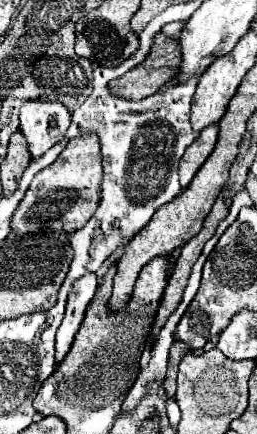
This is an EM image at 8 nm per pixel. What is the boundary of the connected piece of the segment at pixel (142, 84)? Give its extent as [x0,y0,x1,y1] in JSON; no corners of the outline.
[110,33,178,101]

